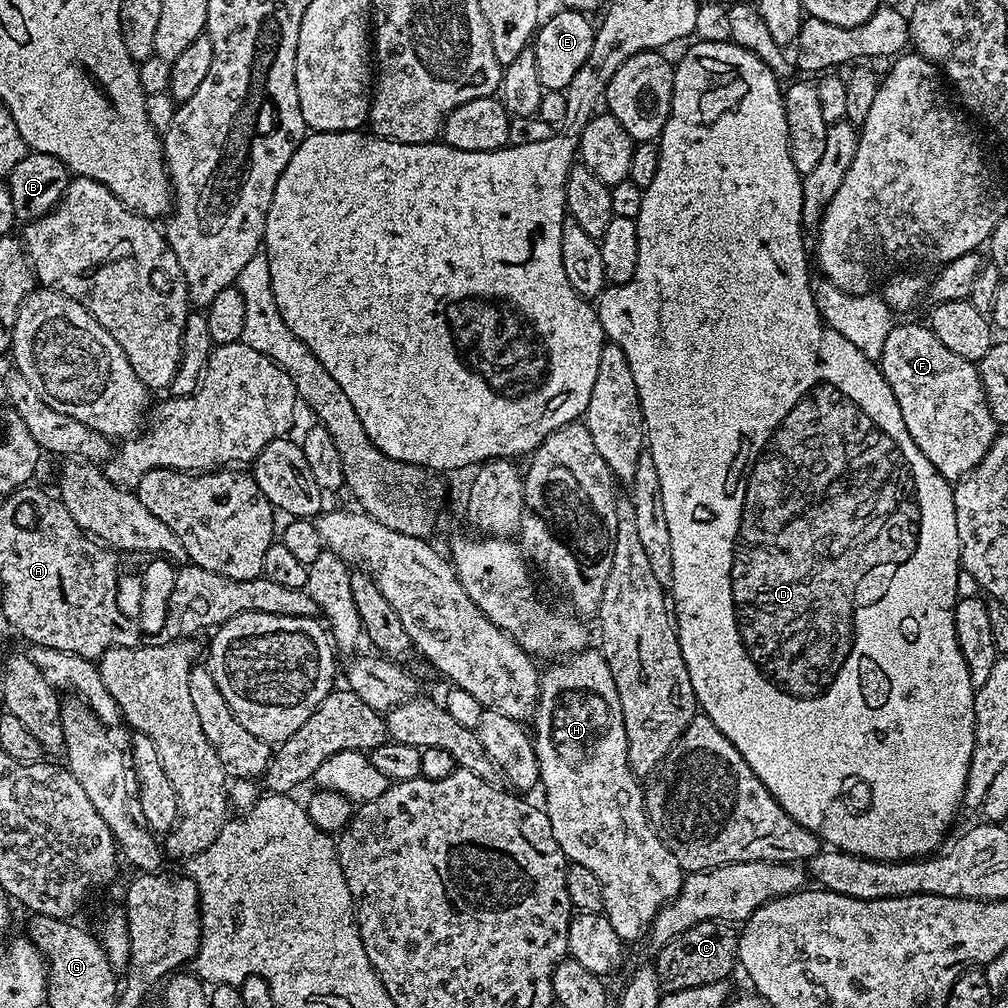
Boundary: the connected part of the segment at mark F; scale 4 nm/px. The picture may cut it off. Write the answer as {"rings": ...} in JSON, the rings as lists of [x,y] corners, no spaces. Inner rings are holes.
{"rings":[[[920,324],[893,326],[886,346],[882,346],[878,367],[890,390],[894,390],[894,398],[898,398],[898,410],[902,410],[902,422],[906,422],[906,430],[910,430],[914,446],[930,458],[938,474],[955,482],[982,462],[986,450],[990,450],[996,440],[998,425],[986,402],[979,367],[946,350],[931,328]]]}

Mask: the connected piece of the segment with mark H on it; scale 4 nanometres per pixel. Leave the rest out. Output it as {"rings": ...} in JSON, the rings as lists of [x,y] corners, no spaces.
{"rings":[[[592,651],[574,652],[563,662],[549,663],[552,665],[548,669],[546,667],[543,669],[540,677],[540,697],[536,700],[534,715],[530,720],[531,727],[534,729],[532,745],[540,763],[539,787],[544,788],[545,796],[544,800],[542,799],[542,807],[550,818],[550,830],[554,830],[554,838],[558,838],[558,846],[562,846],[564,855],[568,857],[569,861],[578,866],[586,866],[586,870],[590,870],[598,877],[598,882],[602,882],[603,915],[608,917],[610,926],[614,926],[614,934],[618,934],[620,941],[629,942],[628,940],[636,940],[643,932],[645,935],[651,929],[652,920],[656,917],[659,908],[663,908],[680,892],[685,873],[678,866],[674,854],[670,854],[670,850],[660,841],[648,820],[648,812],[644,808],[644,788],[628,764],[626,726],[622,722],[622,702],[618,702],[618,686],[614,686],[614,674],[610,674],[610,666],[606,662],[603,651]]]}

